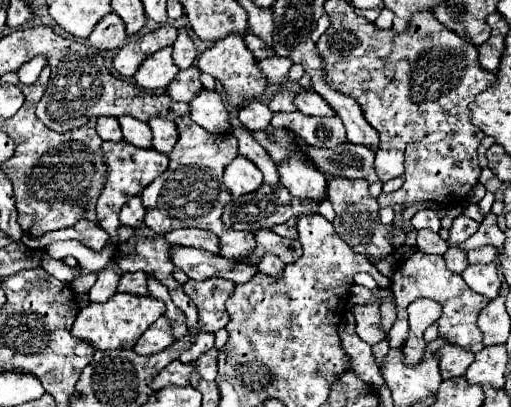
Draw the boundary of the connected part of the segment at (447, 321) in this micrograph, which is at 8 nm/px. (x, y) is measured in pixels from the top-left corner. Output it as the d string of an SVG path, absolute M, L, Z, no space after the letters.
M415 252L409 260L399 264L399 268L395 270L391 292L393 292L395 304L397 304L397 320L389 330L389 340L387 340L389 348L403 348L403 344L407 340L407 312L405 310L417 298L433 298L443 306L443 314L439 318L439 336L441 338L445 338L449 344L465 348L467 352L473 352L473 354L483 348L483 338L477 328L477 316L489 304L489 300L479 296L477 292L473 292L459 274L451 272L445 266L443 256Z

